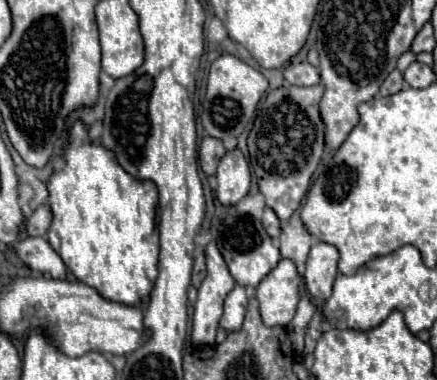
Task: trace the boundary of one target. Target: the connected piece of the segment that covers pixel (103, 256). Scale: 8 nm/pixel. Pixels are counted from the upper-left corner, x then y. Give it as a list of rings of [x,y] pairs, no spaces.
[[[83,120],[73,122],[69,128],[69,144],[63,150],[63,168],[55,170],[47,182],[49,190],[49,208],[53,214],[49,226],[49,244],[67,264],[67,268],[83,284],[101,292],[107,300],[123,304],[139,304],[149,298],[153,282],[157,278],[157,256],[159,256],[159,238],[157,238],[157,188],[153,182],[141,182],[121,170],[113,150],[105,148],[99,142],[93,142]]]

